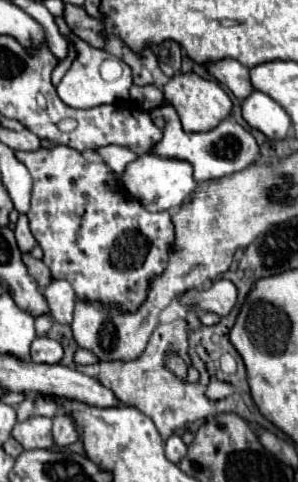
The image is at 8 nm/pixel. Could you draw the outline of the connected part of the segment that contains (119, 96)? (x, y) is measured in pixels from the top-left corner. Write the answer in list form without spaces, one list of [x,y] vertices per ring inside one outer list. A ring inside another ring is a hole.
[[[55,18],[55,22],[57,22],[59,30],[63,30],[65,36],[73,38],[75,48],[77,48],[77,52],[79,52],[77,58],[73,60],[71,68],[65,72],[65,76],[61,78],[61,82],[59,82],[59,86],[57,86],[59,98],[61,98],[67,106],[71,106],[71,108],[93,108],[93,106],[103,106],[103,104],[127,102],[127,100],[129,100],[129,88],[131,88],[131,84],[133,84],[133,82],[131,82],[131,68],[121,59],[111,56],[109,52],[99,50],[99,48],[93,48],[93,46],[89,46],[87,42],[79,40],[77,36],[73,36],[63,18]],[[107,59],[116,59],[120,62],[122,67],[122,74],[120,77],[112,80],[105,80],[102,78],[101,74],[99,74],[99,66],[101,66],[103,62],[106,62]]]

